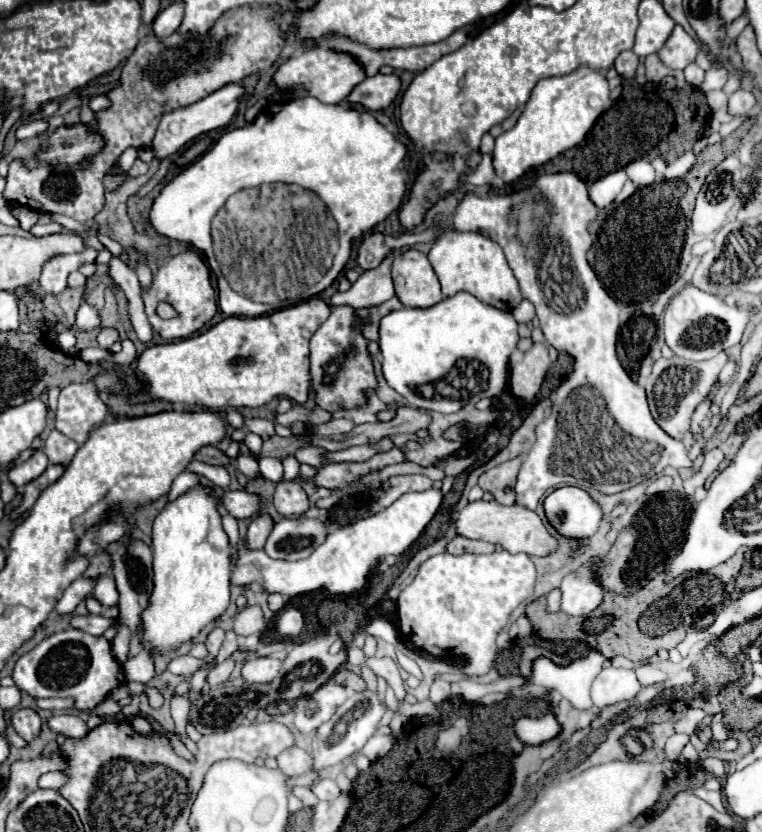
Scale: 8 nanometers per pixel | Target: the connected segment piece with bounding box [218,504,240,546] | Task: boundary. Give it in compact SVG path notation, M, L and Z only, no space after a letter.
M218 504L218 512L220 512L220 516L222 516L222 526L224 526L224 532L228 534L228 538L230 538L230 542L236 546L236 542L238 542L238 522L236 522L236 518L234 516L230 516L228 514L228 510L224 508L224 506L220 506Z

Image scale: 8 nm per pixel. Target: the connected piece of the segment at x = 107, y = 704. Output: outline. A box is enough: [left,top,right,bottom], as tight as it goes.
[94,700,120,718]

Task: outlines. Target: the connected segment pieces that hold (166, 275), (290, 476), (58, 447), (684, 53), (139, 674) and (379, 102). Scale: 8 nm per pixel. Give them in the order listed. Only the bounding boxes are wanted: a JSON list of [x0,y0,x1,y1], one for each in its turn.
[[142,250,218,340],[282,456,300,481],[44,430,78,466],[656,26,698,70],[124,648,155,682],[348,72,400,112]]

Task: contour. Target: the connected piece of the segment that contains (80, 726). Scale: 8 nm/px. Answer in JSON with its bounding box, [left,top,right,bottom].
[48,714,88,738]

